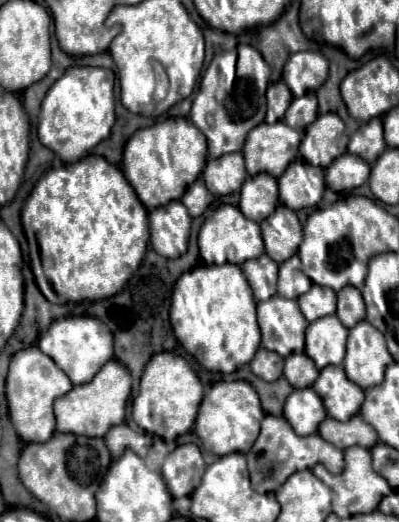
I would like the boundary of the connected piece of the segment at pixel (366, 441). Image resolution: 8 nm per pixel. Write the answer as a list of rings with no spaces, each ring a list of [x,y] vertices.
[[[353,415],[349,421],[337,421],[327,417],[319,425],[319,435],[337,449],[347,449],[351,445],[371,449],[377,443],[377,433],[373,431],[373,427],[369,427],[369,423],[361,419],[361,415]]]

